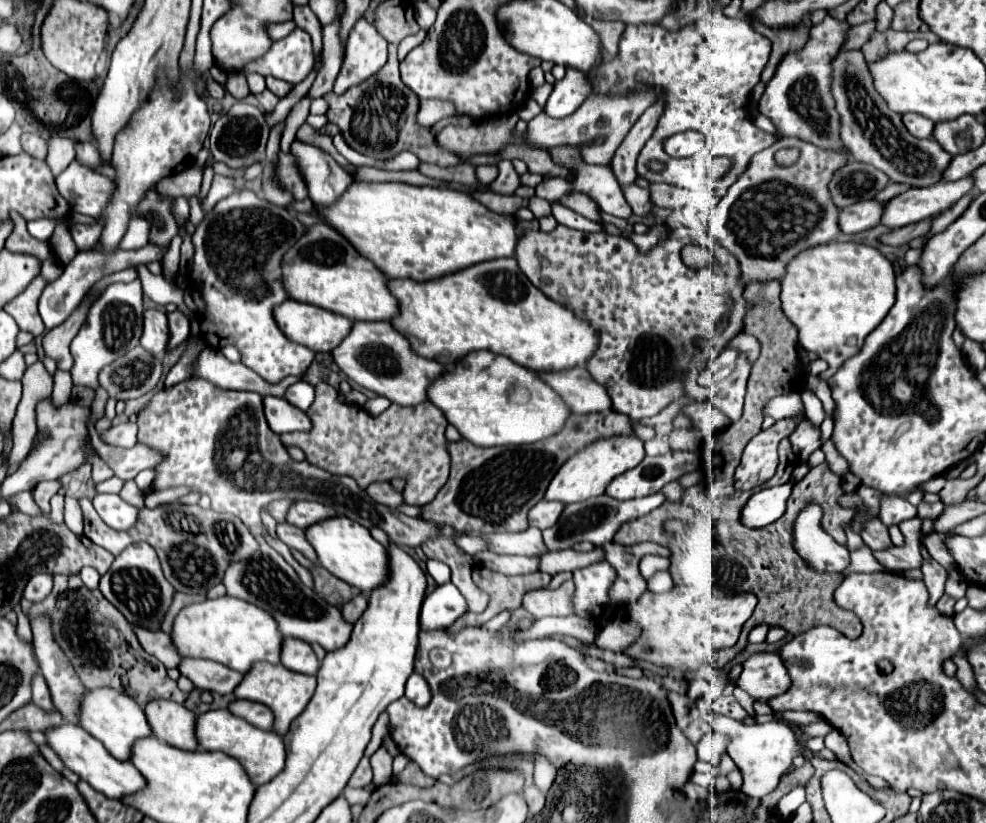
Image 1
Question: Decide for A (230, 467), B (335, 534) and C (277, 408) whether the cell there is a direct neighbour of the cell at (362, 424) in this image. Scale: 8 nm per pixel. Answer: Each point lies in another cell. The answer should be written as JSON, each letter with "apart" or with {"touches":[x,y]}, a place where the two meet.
{"A":{"touches":[336,473]},"B":"apart","C":{"touches":[302,430]}}

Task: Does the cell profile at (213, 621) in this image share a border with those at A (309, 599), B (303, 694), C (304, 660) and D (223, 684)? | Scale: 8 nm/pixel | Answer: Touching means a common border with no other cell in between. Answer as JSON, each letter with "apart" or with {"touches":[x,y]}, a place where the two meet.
{"A":{"touches":[261,608]},"B":{"touches":[262,661]},"C":{"touches":[281,650]},"D":{"touches":[215,661]}}

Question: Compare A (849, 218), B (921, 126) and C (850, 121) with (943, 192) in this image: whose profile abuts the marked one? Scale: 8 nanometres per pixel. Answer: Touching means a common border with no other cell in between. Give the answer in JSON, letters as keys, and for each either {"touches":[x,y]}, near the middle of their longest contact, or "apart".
{"A":{"touches":[882,212]},"B":"apart","C":{"touches":[926,186]}}

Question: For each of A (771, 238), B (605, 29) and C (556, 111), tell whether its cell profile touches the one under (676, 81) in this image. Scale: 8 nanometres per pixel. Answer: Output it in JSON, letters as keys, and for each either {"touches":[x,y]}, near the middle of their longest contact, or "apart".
{"A":{"touches":[748,166]},"B":{"touches":[617,44]},"C":{"touches":[591,82]}}

